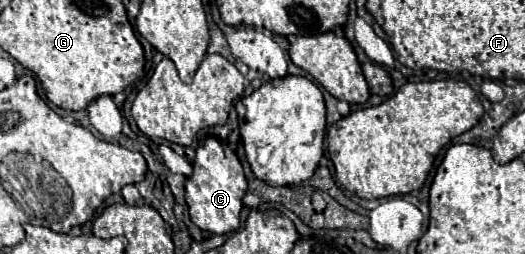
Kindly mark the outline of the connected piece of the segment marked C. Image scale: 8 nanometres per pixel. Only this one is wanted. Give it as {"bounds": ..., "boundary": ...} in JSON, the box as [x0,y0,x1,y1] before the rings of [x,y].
{"bounds":[185,137,247,235],"boundary":[[[207,137],[203,143],[197,147],[197,157],[193,163],[193,175],[189,177],[195,187],[185,187],[185,199],[189,205],[189,215],[191,221],[201,227],[203,231],[211,231],[215,235],[225,235],[233,233],[241,227],[239,213],[243,207],[243,195],[247,191],[247,179],[243,175],[243,167],[237,159],[237,155],[231,151],[231,147],[217,139],[217,137]]]}

